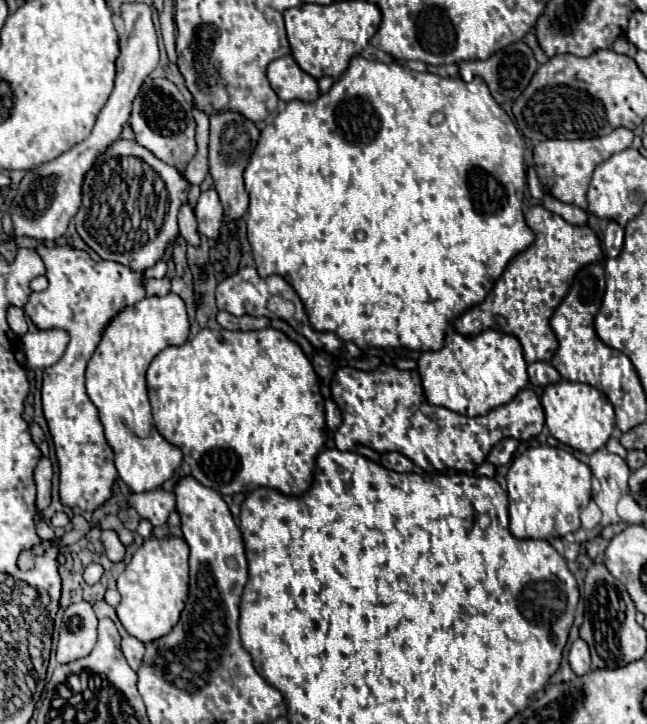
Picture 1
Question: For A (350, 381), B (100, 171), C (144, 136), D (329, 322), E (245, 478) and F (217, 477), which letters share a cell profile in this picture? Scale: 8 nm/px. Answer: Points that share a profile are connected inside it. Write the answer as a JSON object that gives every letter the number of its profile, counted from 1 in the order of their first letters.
{"A":1,"B":2,"C":3,"D":4,"E":5,"F":5}

